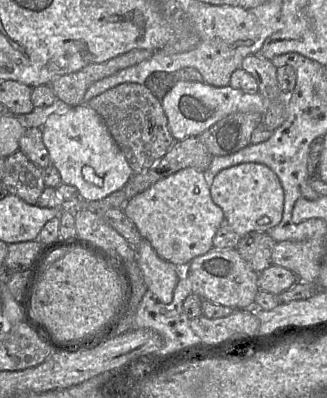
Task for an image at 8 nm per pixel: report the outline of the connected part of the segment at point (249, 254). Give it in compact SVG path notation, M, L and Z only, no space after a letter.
M250 232L241 237L235 249L253 271L261 273L272 265L271 255L276 243L267 232Z

